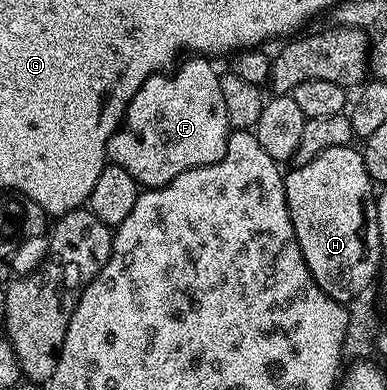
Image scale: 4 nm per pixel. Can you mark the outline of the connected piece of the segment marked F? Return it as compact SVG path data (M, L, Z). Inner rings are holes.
M192 55L171 71L146 79L130 99L120 128L108 140L107 160L122 171L130 171L144 189L162 187L182 171L213 165L226 155L230 126L222 100L221 74L208 61L207 56Z

